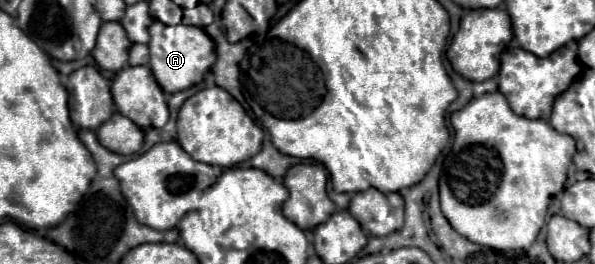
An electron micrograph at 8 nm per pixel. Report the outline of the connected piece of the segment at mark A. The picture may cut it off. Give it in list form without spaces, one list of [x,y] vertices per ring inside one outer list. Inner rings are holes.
[[[153,21],[153,25],[149,27],[149,35],[151,55],[149,67],[165,93],[177,93],[177,91],[183,91],[201,83],[205,73],[215,63],[215,57],[217,57],[215,43],[201,27],[193,27],[193,25],[169,27],[159,21]]]

